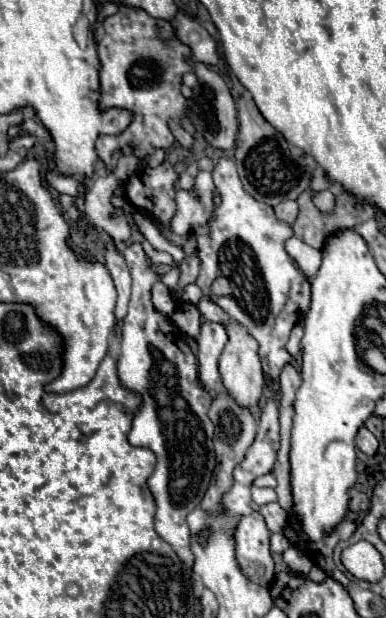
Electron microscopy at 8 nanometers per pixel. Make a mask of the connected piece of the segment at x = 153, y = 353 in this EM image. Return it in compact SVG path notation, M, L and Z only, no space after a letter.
M130 244L122 250L122 254L124 254L124 258L128 258L128 268L130 268L130 276L132 276L132 298L130 298L128 314L126 314L124 326L122 326L122 350L120 350L120 358L118 358L118 378L128 390L140 392L142 400L144 400L144 406L134 416L128 440L132 446L144 446L144 448L150 448L152 452L156 452L156 458L158 458L156 470L148 480L150 492L154 494L154 500L156 500L156 532L174 548L174 552L180 556L180 560L184 560L184 564L192 570L194 554L190 552L190 530L186 524L186 516L188 516L188 512L192 512L200 504L200 500L208 488L212 468L216 466L216 458L212 452L214 428L206 416L208 404L212 402L212 398L208 392L204 392L204 388L200 388L196 356L190 350L186 336L178 328L174 328L172 322L166 316L162 316L158 310L154 310L154 306L152 306L150 288L154 282L158 282L160 276L148 266L142 246Z

